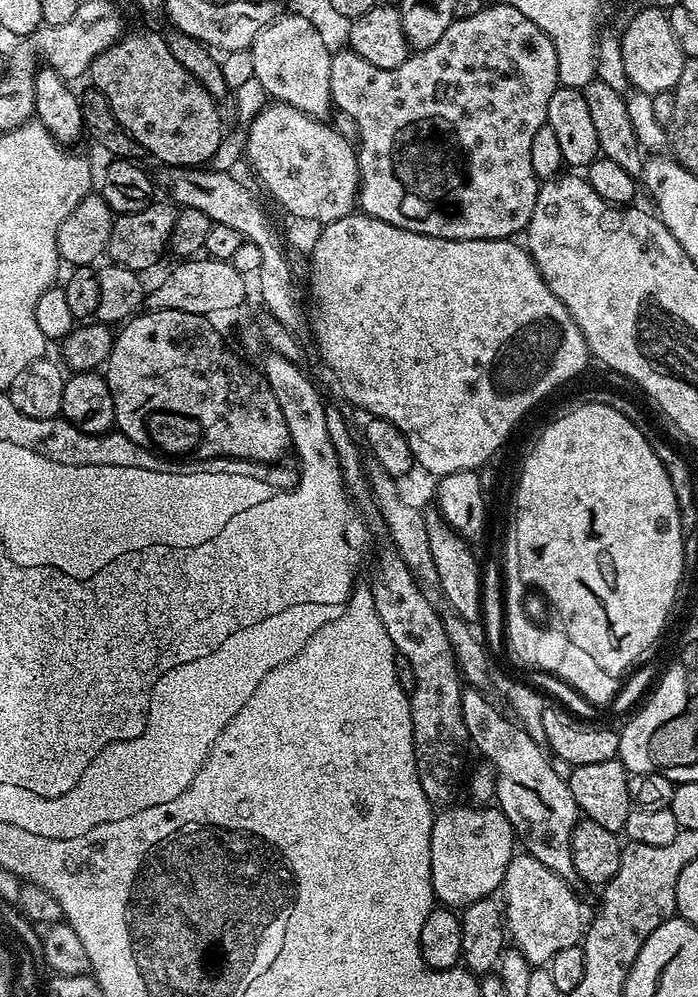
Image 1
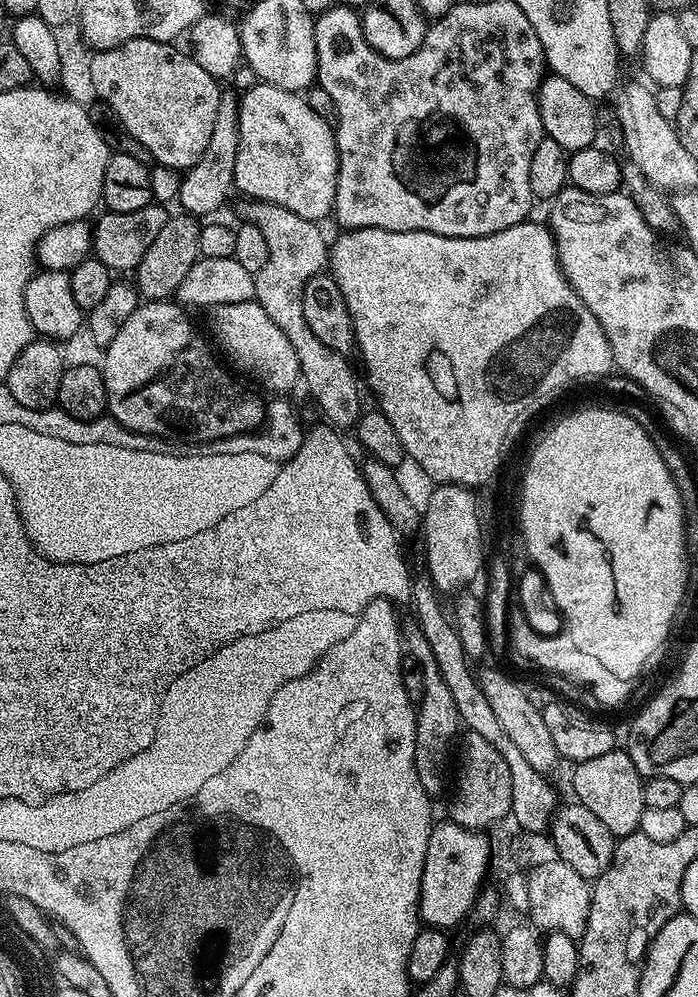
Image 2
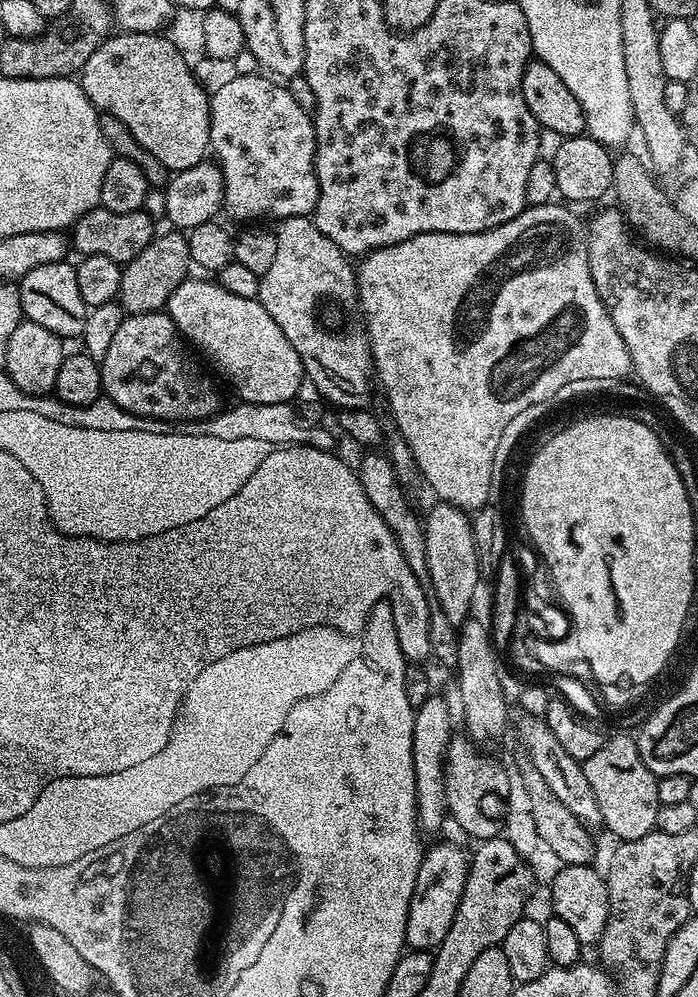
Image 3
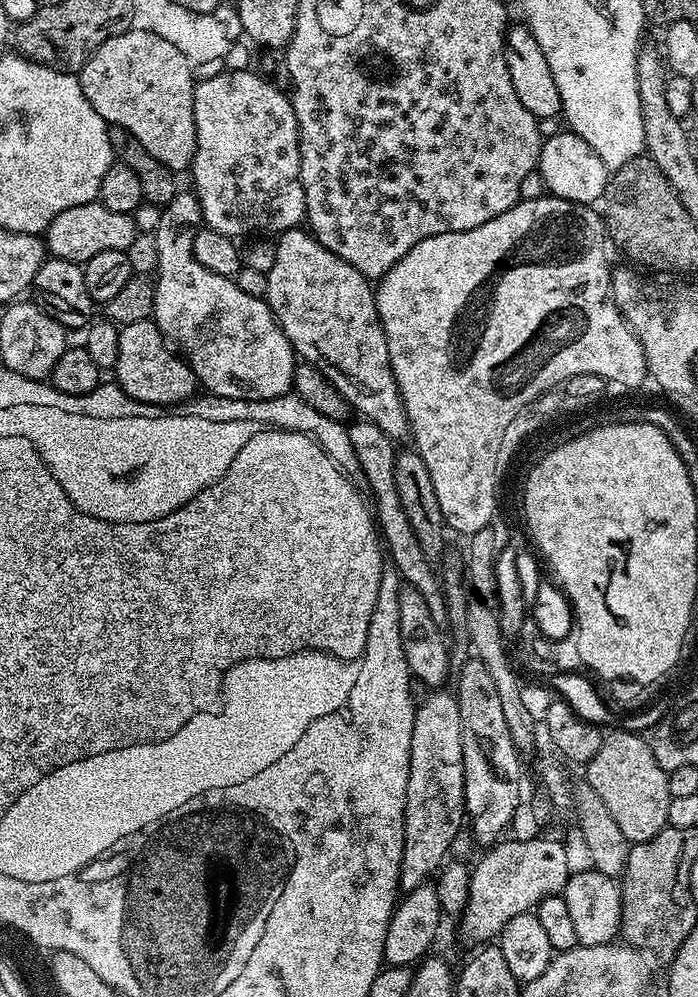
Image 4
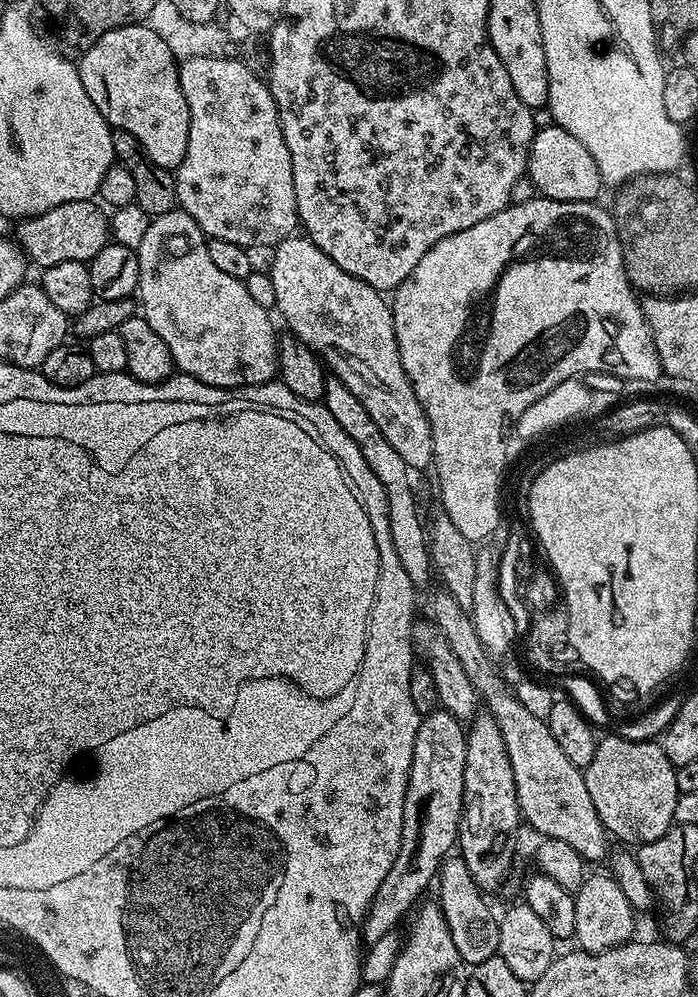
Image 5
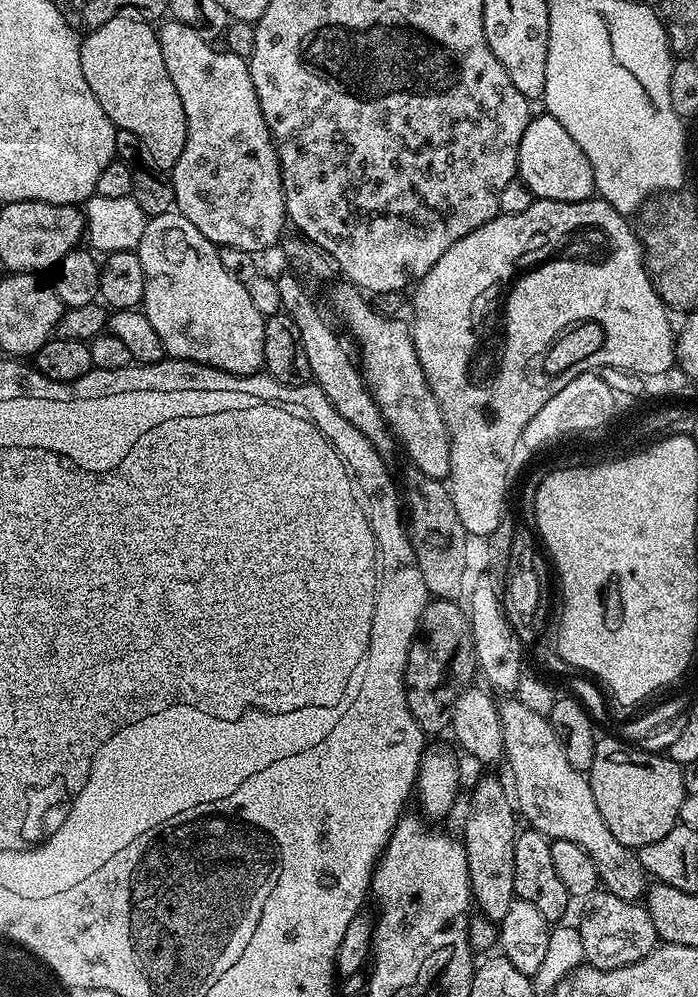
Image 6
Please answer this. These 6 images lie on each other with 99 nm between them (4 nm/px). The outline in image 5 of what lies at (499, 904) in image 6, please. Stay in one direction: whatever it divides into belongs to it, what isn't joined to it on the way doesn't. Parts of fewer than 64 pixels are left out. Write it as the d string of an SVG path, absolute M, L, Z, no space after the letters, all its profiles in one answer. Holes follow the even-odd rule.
M480 714L471 721L464 737L466 742L466 770L464 771L464 814L458 837L458 855L464 860L474 882L484 894L490 894L508 876L512 859L516 856L516 835L522 828L520 803L514 786L514 770L510 770L510 758L506 754L506 742L502 742L502 730L489 714Z

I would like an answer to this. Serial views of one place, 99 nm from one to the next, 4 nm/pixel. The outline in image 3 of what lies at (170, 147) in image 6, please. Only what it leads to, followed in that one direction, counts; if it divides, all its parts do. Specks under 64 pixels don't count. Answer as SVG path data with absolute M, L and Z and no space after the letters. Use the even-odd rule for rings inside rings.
M134 32L131 34L113 35L104 41L102 46L98 46L98 50L94 50L94 54L90 54L90 58L86 62L84 71L79 73L78 83L83 88L86 98L90 98L92 105L101 113L118 118L118 122L122 122L126 126L126 130L130 130L130 134L134 134L134 138L144 147L147 152L154 154L154 158L158 158L158 162L162 162L162 166L168 168L169 173L175 174L184 170L189 170L192 166L198 166L210 152L210 106L208 105L210 96L202 85L196 81L193 65L185 60L183 54L175 48L164 34L149 34L147 32Z

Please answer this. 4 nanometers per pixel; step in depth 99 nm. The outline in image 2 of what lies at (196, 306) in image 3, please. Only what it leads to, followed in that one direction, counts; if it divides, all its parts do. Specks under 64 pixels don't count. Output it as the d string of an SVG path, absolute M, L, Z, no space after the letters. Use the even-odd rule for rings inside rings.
M255 299L242 302L240 305L218 305L211 309L212 332L216 335L215 343L245 372L253 376L260 384L265 384L272 394L288 394L300 380L300 363L290 338L270 322L270 314L262 310Z

